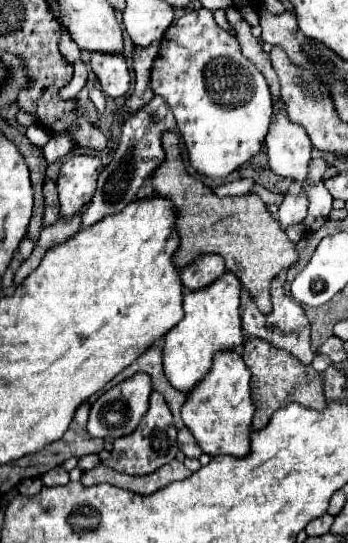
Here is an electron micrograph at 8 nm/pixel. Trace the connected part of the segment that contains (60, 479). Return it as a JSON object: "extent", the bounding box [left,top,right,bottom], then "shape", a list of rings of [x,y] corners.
{"extent":[43,468,69,486],"shape":[[[53,468],[43,476],[43,484],[57,486],[57,484],[69,484],[69,472],[65,468]]]}

